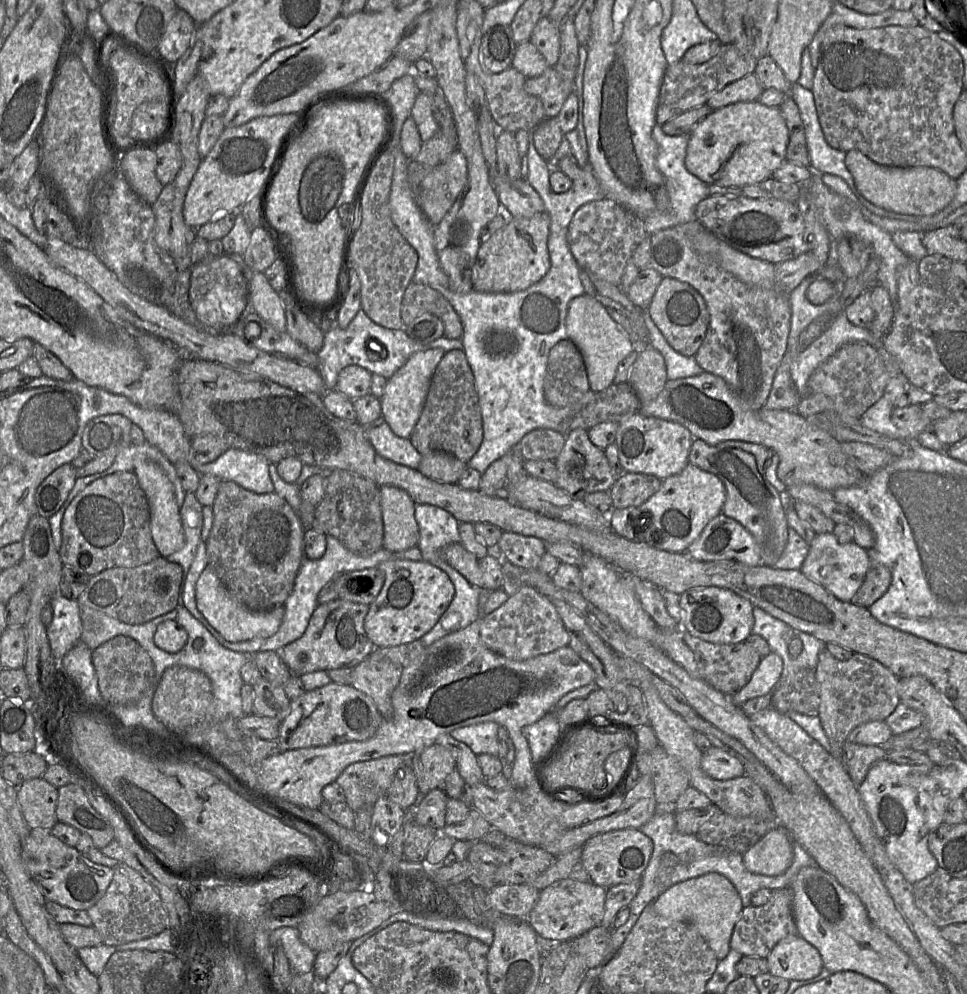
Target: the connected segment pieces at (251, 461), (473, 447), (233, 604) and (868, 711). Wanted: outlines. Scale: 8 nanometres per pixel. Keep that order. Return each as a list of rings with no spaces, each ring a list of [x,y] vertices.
[[[229,448],[216,460],[199,465],[200,474],[211,474],[220,480],[233,481],[246,490],[257,494],[274,492],[269,475],[270,462],[266,457],[253,452]]]
[[[463,349],[446,352],[438,363],[431,378],[421,415],[409,440],[421,455],[426,455],[432,451],[443,451],[465,463],[469,462],[479,449],[483,440],[482,416],[474,375]]]
[[[208,565],[202,571],[196,583],[195,595],[198,610],[210,625],[229,642],[240,642],[272,636],[280,627],[285,613],[284,605],[268,611],[248,609],[229,592]]]
[[[826,648],[819,654],[816,679],[821,698],[819,718],[831,749],[829,753],[842,762],[847,736],[857,726],[871,721],[884,721],[900,703],[899,677],[877,660],[854,653],[845,661],[836,659]]]

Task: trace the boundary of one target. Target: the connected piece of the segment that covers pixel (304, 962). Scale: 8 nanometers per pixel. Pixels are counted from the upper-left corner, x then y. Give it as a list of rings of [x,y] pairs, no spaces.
[[[282,927],[273,930],[269,935],[269,941],[273,948],[283,949],[293,975],[312,972],[316,953],[301,940],[296,927]]]

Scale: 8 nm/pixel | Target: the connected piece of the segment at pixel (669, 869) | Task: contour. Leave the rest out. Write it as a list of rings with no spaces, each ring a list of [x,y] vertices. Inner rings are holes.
[[[658,814],[641,826],[639,830],[653,842],[653,852],[641,877],[641,886],[635,898],[629,904],[630,914],[626,922],[617,930],[612,930],[611,942],[616,953],[637,922],[644,908],[652,903],[671,886],[690,878],[695,878],[708,873],[718,873],[728,878],[735,886],[743,907],[752,905],[753,894],[761,889],[768,888],[772,891],[789,887],[798,872],[808,866],[817,866],[814,859],[796,841],[792,839],[793,861],[791,866],[781,875],[765,876],[749,872],[743,863],[743,854],[732,852],[722,846],[710,845],[702,842],[696,834],[683,834],[676,828],[674,814]]]

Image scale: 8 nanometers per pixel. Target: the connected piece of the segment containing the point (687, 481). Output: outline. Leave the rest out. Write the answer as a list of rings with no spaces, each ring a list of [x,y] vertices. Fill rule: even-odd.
[[[688,463],[680,473],[663,479],[659,490],[639,506],[642,515],[639,523],[639,542],[646,543],[659,550],[686,553],[688,547],[699,537],[709,521],[722,513],[725,499],[725,486],[716,475]]]

